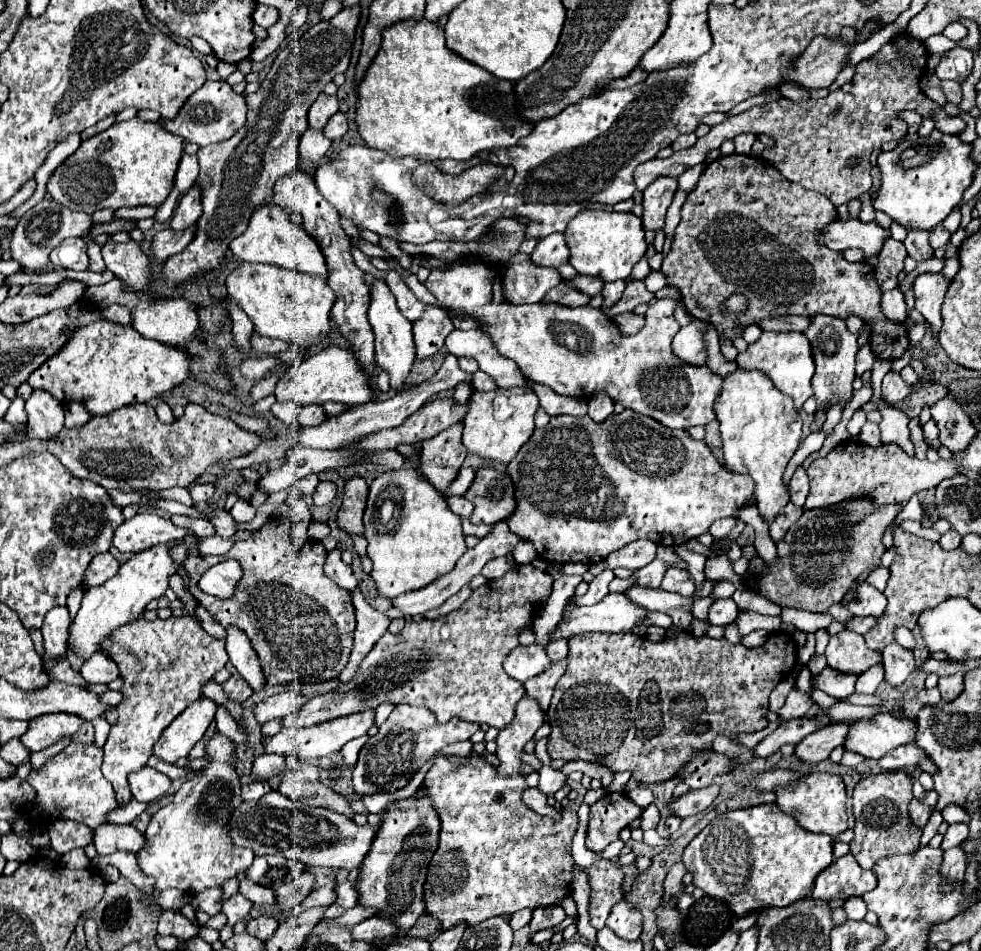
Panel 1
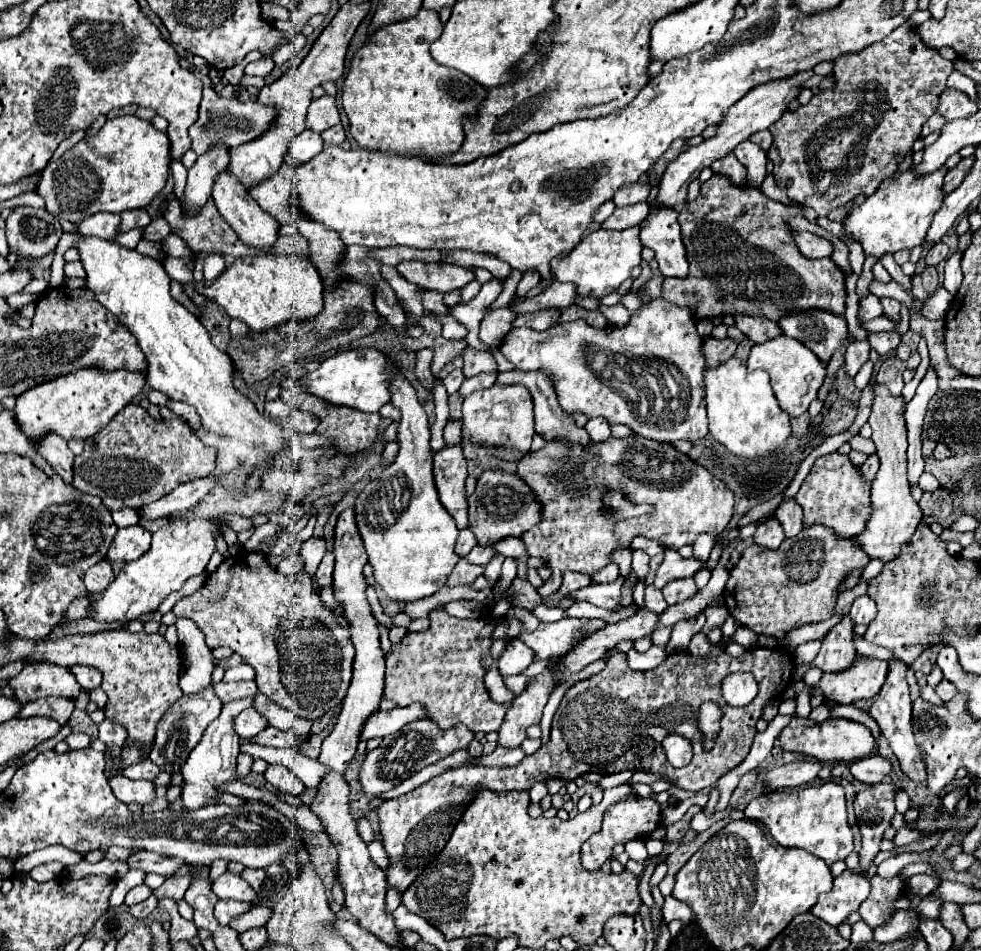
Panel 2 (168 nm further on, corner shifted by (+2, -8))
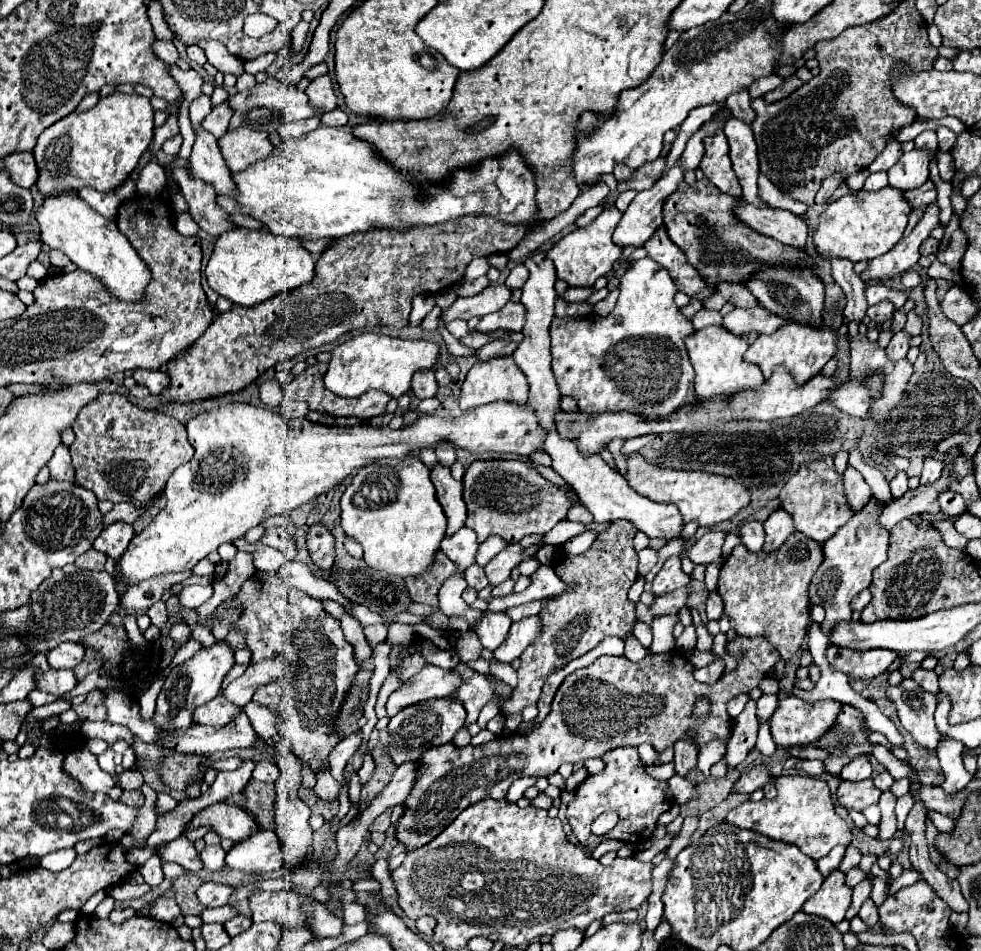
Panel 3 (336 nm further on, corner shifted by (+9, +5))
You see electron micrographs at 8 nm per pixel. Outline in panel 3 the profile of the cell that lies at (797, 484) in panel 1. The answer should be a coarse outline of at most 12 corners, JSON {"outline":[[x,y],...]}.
{"outline":[[782,508],[764,522],[764,554],[776,550],[796,532]]}

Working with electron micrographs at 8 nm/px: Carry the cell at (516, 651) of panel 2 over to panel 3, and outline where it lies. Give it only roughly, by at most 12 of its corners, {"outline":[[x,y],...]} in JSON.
{"outline":[[484,612],[472,630],[496,650],[508,636],[506,612]]}

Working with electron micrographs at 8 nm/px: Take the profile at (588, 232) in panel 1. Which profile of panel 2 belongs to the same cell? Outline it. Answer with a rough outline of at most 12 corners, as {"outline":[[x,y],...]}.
{"outline":[[639,227],[597,229],[551,261],[579,295],[605,297],[641,263]]}

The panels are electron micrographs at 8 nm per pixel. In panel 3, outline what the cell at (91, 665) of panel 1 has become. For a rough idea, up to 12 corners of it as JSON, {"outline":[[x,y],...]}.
{"outline":[[62,642],[46,654],[52,668],[76,668],[82,642]]}

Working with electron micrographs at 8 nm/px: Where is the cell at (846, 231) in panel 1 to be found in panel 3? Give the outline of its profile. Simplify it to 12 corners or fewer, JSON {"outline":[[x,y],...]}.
{"outline":[[734,208],[736,218],[762,236],[802,248],[808,228],[788,210]]}

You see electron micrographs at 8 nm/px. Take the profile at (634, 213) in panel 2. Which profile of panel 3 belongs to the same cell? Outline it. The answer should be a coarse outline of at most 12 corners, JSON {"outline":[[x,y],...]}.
{"outline":[[602,206],[588,208],[576,218],[576,226],[588,226],[602,212]]}

